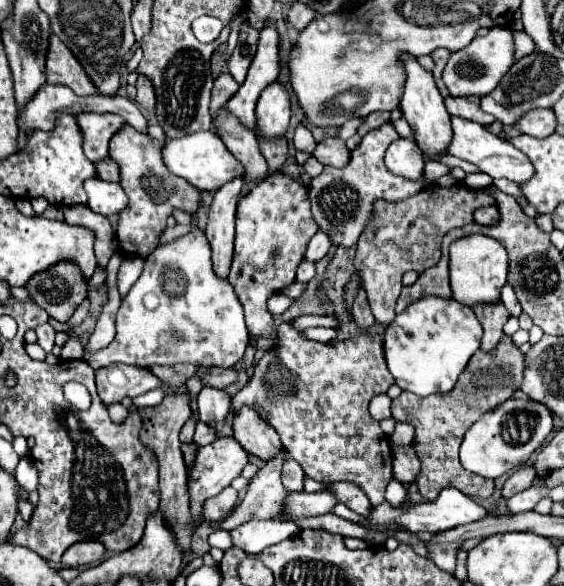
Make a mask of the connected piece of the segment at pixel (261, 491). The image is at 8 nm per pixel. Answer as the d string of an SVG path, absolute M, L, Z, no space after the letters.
M275 456L259 468L253 476L249 490L241 504L219 524L225 530L233 530L249 520L273 520L283 514L283 502L287 498L287 490L281 484L281 468L285 464L285 456Z

